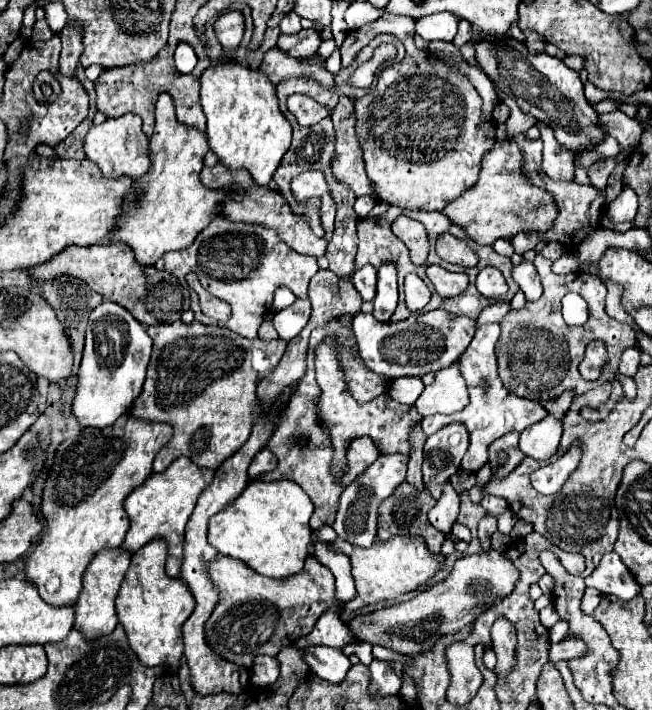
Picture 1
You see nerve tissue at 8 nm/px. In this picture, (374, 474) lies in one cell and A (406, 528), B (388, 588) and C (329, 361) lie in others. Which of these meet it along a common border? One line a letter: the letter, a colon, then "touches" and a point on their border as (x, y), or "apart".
A: touches (379, 504)
B: touches (355, 544)
C: touches (394, 453)

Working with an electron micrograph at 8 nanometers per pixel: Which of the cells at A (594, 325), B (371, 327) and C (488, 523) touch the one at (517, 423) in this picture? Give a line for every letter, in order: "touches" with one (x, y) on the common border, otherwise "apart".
A: touches (500, 377)
B: touches (468, 345)
C: apart

